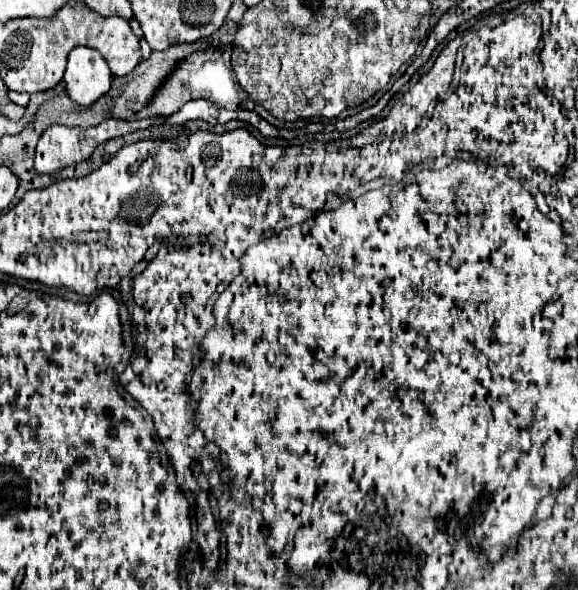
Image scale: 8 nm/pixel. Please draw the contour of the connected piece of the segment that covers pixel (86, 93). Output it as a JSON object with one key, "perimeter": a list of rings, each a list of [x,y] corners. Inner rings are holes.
{"perimeter":[[[76,46],[68,56],[64,84],[68,96],[80,104],[90,106],[110,90],[112,72],[98,50]]]}

